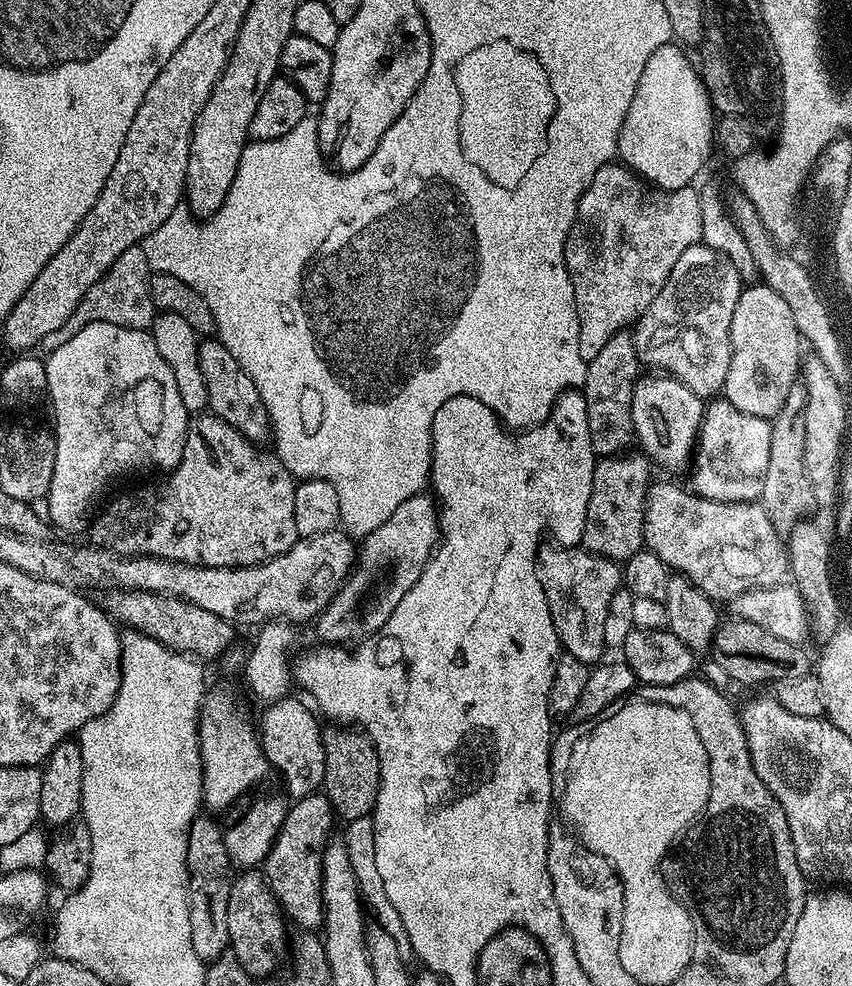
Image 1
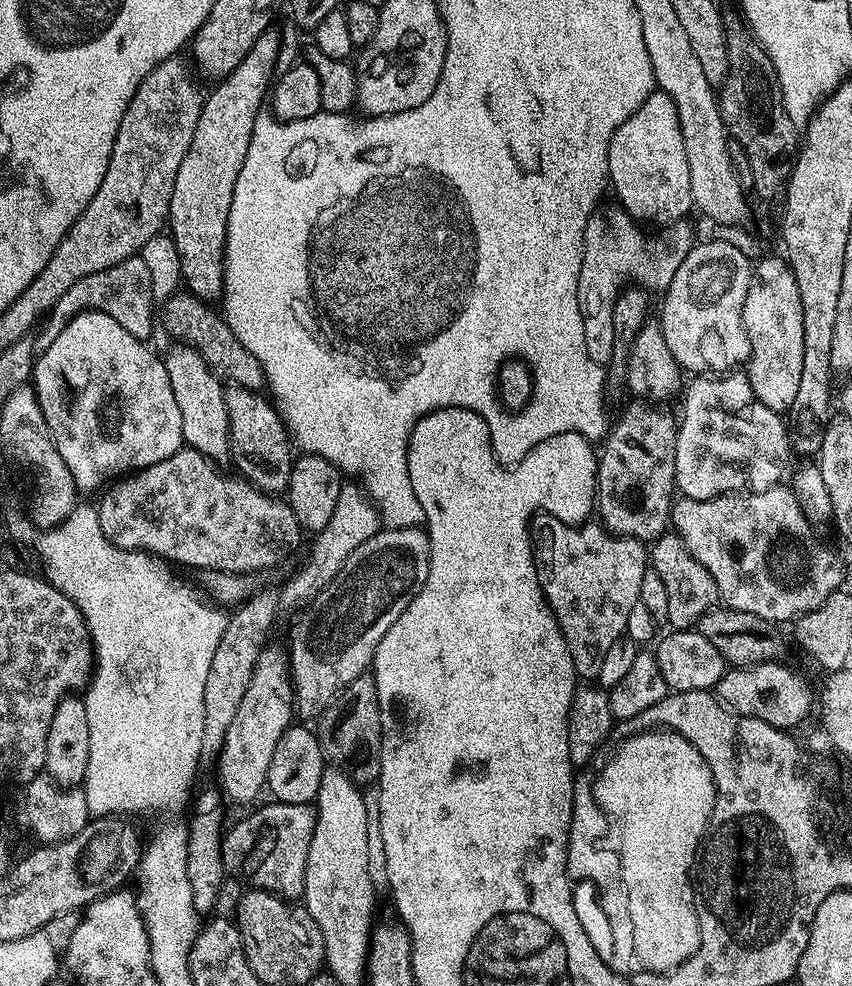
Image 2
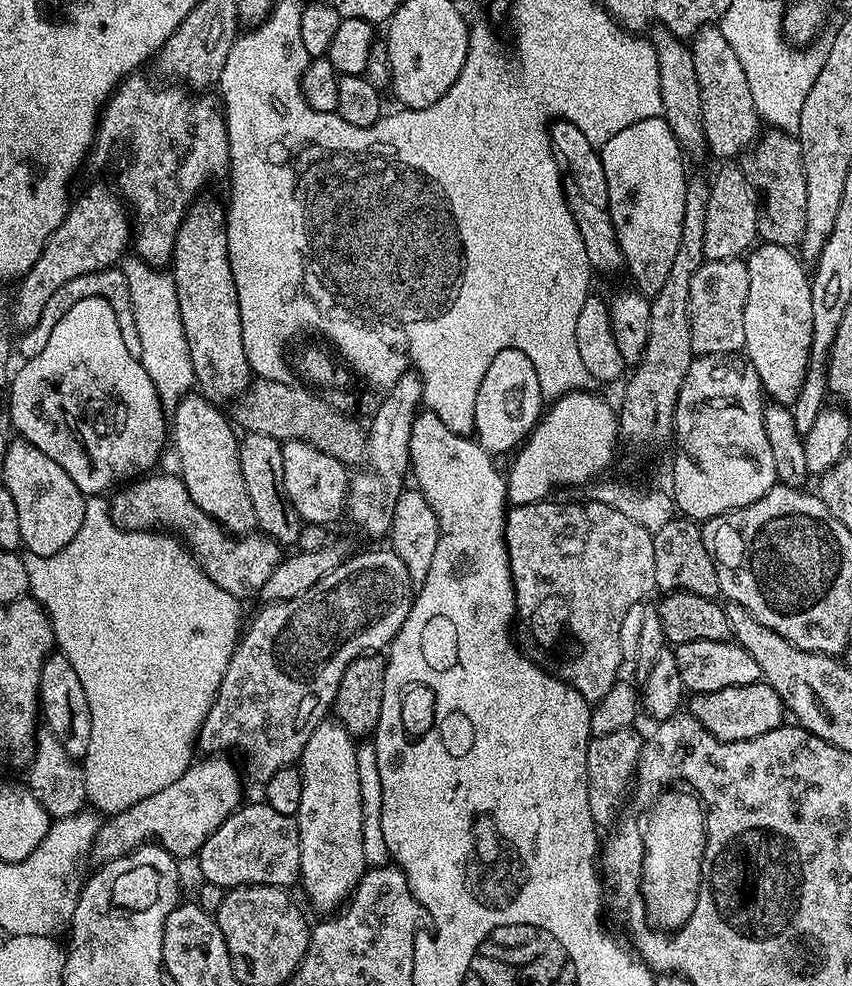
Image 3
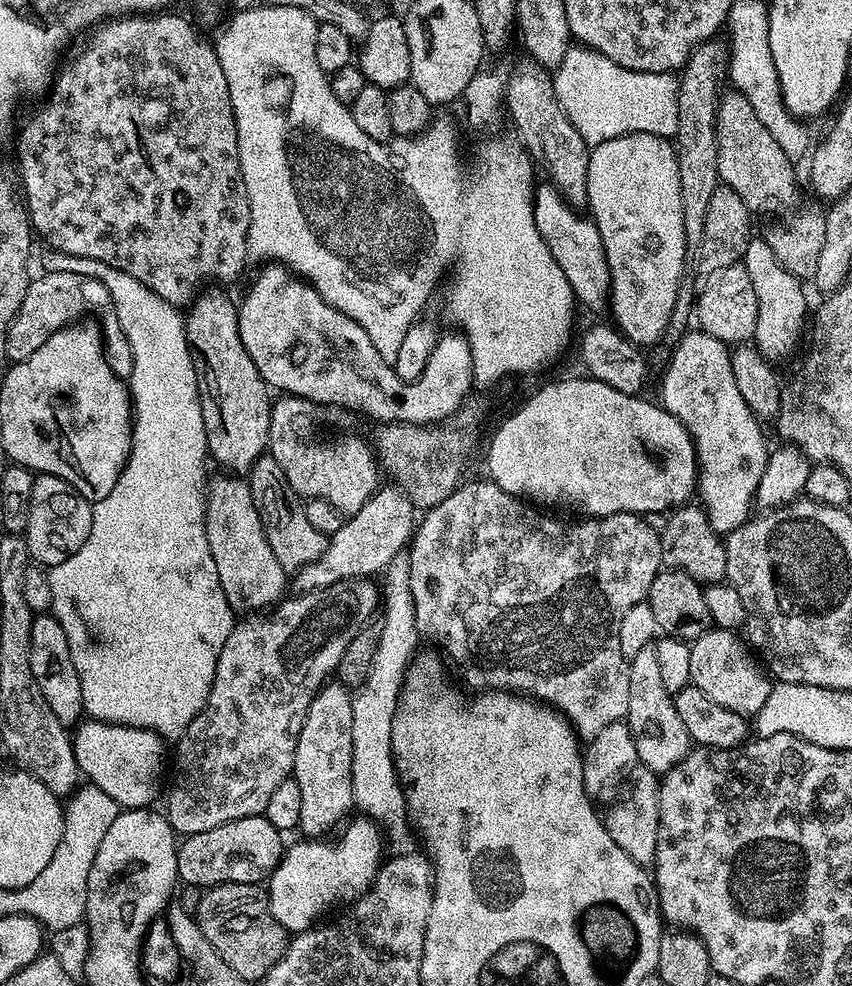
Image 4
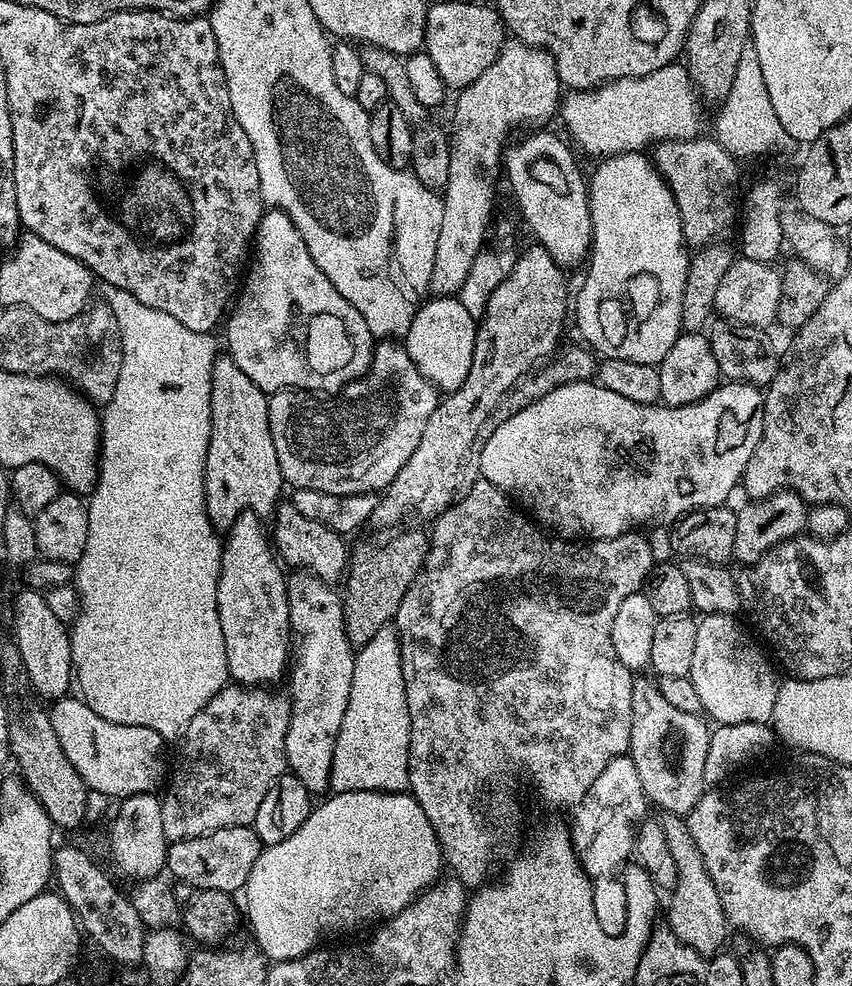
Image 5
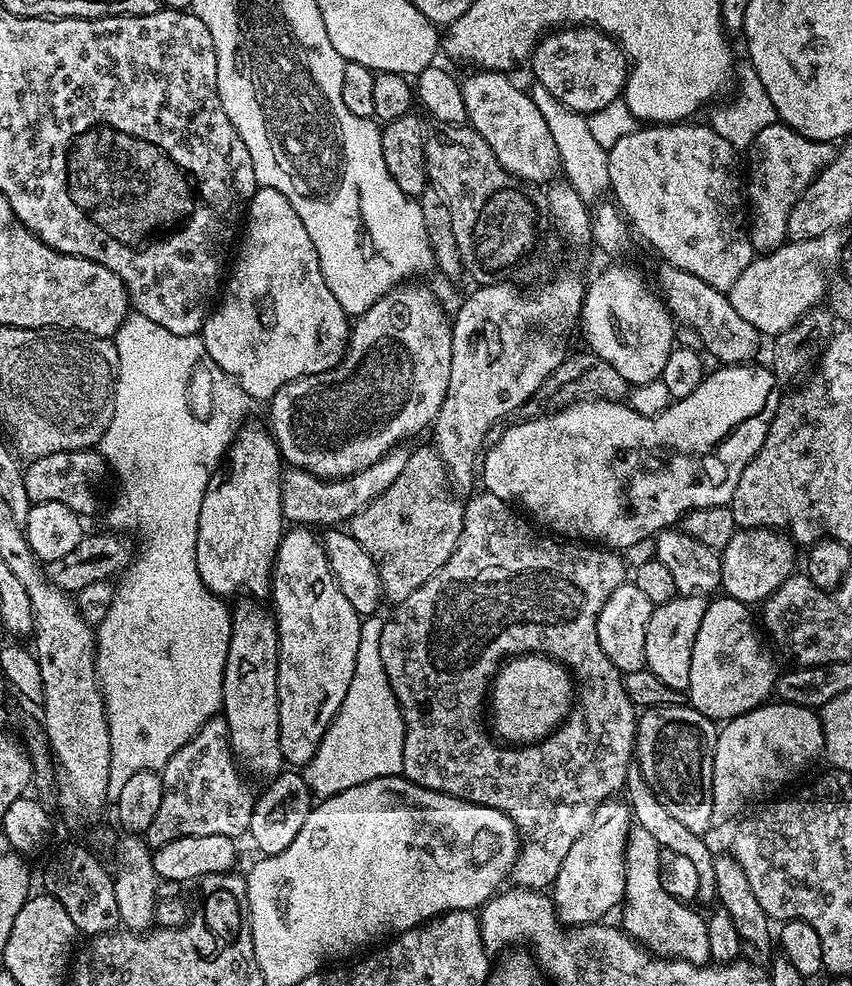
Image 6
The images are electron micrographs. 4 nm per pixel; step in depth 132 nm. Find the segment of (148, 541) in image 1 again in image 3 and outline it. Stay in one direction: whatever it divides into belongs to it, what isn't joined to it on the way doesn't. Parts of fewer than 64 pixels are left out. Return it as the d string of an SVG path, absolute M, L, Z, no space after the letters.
M145 475L135 482L121 487L119 489L121 492L116 497L111 497L108 512L112 516L112 521L116 523L116 527L125 528L131 532L163 530L169 534L175 534L183 541L188 551L199 560L200 569L207 574L210 582L214 582L214 586L222 586L222 590L226 590L226 594L235 596L241 602L247 601L247 596L259 597L262 586L266 586L266 578L270 578L270 574L274 574L274 566L280 564L282 559L281 545L263 534L236 535L225 532L224 527L217 520L207 516L194 502L194 498L190 498L184 481L180 479L179 475L152 475Z

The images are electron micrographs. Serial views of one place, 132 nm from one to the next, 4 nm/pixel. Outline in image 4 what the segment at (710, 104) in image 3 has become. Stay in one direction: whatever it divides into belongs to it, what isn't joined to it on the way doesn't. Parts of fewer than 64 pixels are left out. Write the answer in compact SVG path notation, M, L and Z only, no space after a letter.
M728 90L721 95L716 111L716 141L718 142L718 172L720 181L734 190L753 213L772 214L788 209L796 200L795 163L786 157L762 125L754 106L742 93Z

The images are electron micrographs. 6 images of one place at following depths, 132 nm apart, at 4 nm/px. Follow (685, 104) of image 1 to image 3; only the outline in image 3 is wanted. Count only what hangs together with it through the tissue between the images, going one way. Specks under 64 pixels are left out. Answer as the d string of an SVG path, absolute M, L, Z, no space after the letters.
M658 115L654 118L642 118L638 122L626 126L626 130L618 130L618 134L614 134L614 138L610 138L599 149L599 154L602 170L606 170L606 182L608 183L608 213L614 222L614 230L618 234L618 246L624 255L627 275L632 275L636 279L635 287L643 295L651 298L656 295L658 290L662 290L662 282L666 282L666 274L670 274L670 265L674 263L674 254L678 251L678 242L682 238L682 214L686 210L686 186L689 181L689 177L684 176L685 153L680 147L678 138L674 138L674 130L670 130L663 115Z

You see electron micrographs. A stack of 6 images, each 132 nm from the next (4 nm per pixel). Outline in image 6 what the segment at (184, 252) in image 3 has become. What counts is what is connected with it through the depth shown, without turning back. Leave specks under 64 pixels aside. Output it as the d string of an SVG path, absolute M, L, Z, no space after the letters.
M253 422L245 423L244 427L240 429L239 432L236 434L236 439L233 440L230 447L228 447L228 455L226 457L226 463L223 465L222 470L217 470L212 477L210 478L210 482L206 486L206 494L202 498L202 510L198 514L198 530L196 531L196 561L198 562L198 574L202 574L202 582L205 584L205 586L208 587L208 589L212 592L212 595L217 598L229 598L228 596L235 597L237 594L235 592L240 592L243 590L244 587L247 586L247 584L260 584L269 579L271 570L272 570L272 564L276 561L276 551L278 550L278 546L280 545L280 540L283 538L285 531L286 531L286 521L284 518L284 515L282 514L282 494L280 493L280 477L282 475L282 457L280 454L280 447L276 445L276 439L272 437L271 431L263 423L260 424L252 424Z

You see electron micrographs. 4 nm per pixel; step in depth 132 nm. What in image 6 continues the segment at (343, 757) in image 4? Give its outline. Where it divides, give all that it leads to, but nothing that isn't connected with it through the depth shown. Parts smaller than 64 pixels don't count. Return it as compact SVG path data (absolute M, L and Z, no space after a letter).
M292 526L285 531L272 564L271 611L276 618L276 629L280 635L278 650L278 738L285 761L292 766L303 766L311 762L326 730L350 690L350 678L354 678L354 661L358 659L358 638L362 617L346 602L346 594L338 586L326 558L323 539L315 536L308 526Z

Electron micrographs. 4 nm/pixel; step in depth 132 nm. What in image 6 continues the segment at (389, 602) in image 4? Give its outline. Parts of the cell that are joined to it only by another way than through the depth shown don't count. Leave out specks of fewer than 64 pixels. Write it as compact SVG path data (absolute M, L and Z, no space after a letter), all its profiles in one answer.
M379 615L361 619L358 659L354 661L350 690L346 690L346 698L342 698L342 706L326 730L314 758L303 765L304 781L317 801L362 786L362 782L374 778L403 773L404 719L390 686L390 678L386 678L386 666L382 666L383 629L384 620Z

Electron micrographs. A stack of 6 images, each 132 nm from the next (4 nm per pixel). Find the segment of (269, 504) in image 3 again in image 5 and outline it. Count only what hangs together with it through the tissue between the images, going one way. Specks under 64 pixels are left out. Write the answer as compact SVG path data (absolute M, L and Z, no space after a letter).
M290 502L277 504L272 522L270 539L274 551L289 569L313 572L330 585L335 585L336 580L345 579L350 563L348 564L348 544L344 541L347 539L341 533L330 530L330 526L322 526L322 522L310 522L310 518L304 517Z

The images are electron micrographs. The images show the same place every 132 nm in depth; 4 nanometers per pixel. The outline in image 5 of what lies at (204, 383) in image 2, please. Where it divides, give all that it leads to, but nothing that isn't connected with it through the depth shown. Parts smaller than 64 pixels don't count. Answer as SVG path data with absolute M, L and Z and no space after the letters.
M247 511L238 514L236 521L226 529L226 535L223 537L220 550L220 577L216 583L216 597L218 598L218 622L222 622L222 638L226 642L226 666L228 667L229 677L231 677L235 683L245 686L275 685L275 680L278 679L283 672L285 675L286 669L290 664L290 644L288 648L288 636L290 637L292 623L290 622L290 606L288 605L288 581L286 579L285 569L282 567L281 561L274 551L269 529L266 527L265 521L256 512Z

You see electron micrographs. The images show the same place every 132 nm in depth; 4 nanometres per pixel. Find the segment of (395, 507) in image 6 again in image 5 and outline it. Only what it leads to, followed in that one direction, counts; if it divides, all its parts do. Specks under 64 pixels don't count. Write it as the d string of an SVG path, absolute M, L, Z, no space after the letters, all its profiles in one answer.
M416 528L404 531L389 535L392 537L385 544L378 545L369 554L365 564L360 564L357 568L355 565L347 573L346 583L343 585L345 588L342 588L344 625L353 649L359 650L363 644L370 642L370 638L374 638L374 634L378 634L378 630L382 630L382 626L395 621L398 606L402 606L402 598L406 598L406 590L410 590L416 575L424 566L430 543L429 533L419 532Z

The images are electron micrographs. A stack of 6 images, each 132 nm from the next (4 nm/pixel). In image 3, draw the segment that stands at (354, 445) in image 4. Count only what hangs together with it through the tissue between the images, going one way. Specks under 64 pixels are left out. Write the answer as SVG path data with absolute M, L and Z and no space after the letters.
M286 440L281 443L282 450L282 482L286 486L286 494L298 510L304 524L322 524L332 526L336 519L343 517L348 502L349 469L343 460L330 458L330 454L322 454L314 446L301 440Z

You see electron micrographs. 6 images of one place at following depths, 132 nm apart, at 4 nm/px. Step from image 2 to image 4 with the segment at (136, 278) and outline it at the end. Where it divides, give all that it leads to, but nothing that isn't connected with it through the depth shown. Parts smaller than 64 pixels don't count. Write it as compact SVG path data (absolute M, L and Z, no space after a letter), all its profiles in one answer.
M63 270L48 272L31 281L26 290L26 298L22 298L22 310L10 322L10 334L6 334L6 350L9 361L15 362L30 358L46 338L50 338L58 329L69 327L79 316L87 312L97 312L99 327L104 338L104 357L108 359L110 370L121 378L132 375L134 366L134 350L126 338L126 330L122 330L122 322L118 322L116 307L108 287L98 278L90 278L86 274L70 274Z

